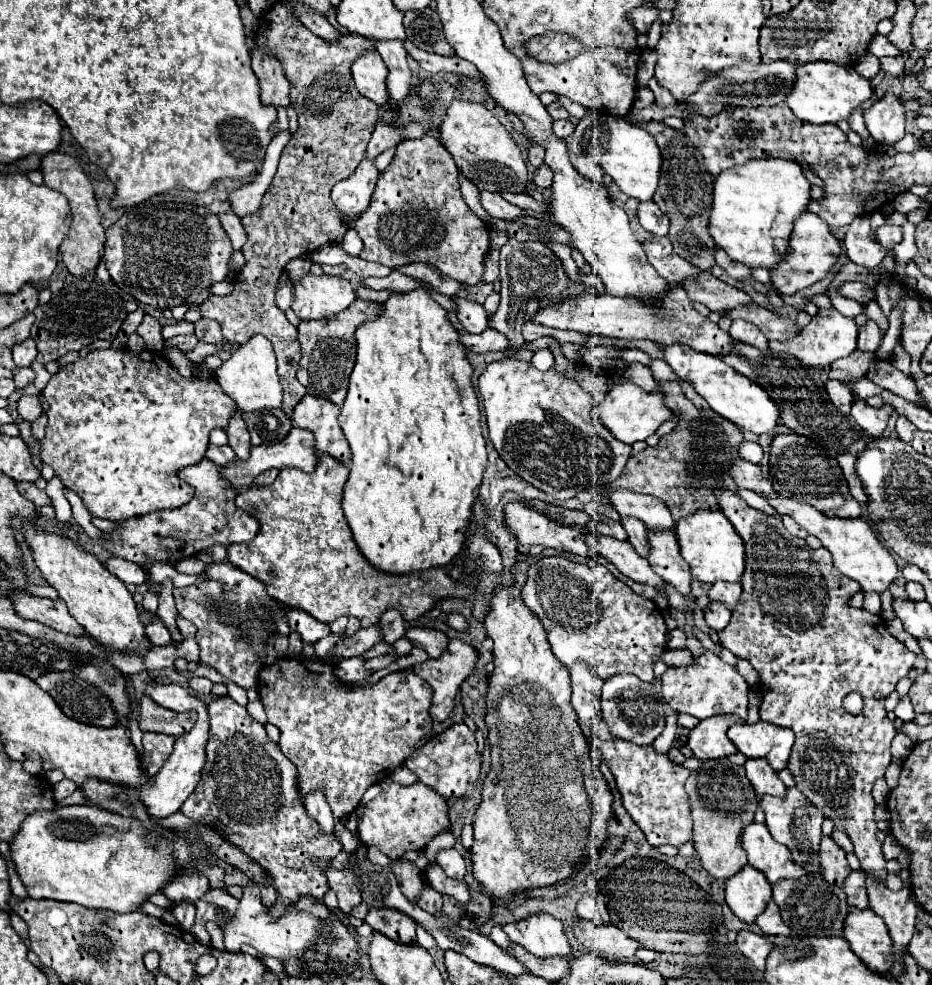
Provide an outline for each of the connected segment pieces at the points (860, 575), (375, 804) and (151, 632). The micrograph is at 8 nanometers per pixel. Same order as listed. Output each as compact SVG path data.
M763 495L765 501L779 513L779 515L789 515L793 517L801 527L807 529L807 533L815 535L825 549L831 551L833 555L833 565L835 569L839 569L843 575L855 579L857 583L861 583L863 591L885 591L895 575L897 575L897 563L891 555L889 549L885 549L881 545L881 541L875 537L871 525L865 519L839 519L839 517L825 517L823 513L819 513L815 507L807 505L807 503L799 503L787 497L767 497Z
M391 779L381 781L381 793L367 803L365 813L359 821L359 839L365 845L379 847L387 857L399 859L407 851L423 849L437 833L449 825L449 807L439 793L431 787L415 781L409 787L403 787Z
M155 617L153 623L147 625L145 631L147 631L147 639L151 641L151 645L161 645L163 647L163 645L169 645L171 643L171 635L169 635L167 627L157 617Z

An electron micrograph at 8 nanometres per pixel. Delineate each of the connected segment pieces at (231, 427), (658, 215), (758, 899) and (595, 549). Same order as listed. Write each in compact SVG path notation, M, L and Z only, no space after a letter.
M233 413L233 417L229 419L227 425L227 439L231 449L235 451L235 455L239 459L247 459L249 457L249 449L251 449L251 439L249 439L249 431L241 419L239 413Z
M653 201L639 203L637 217L639 217L639 225L645 231L649 231L651 235L655 235L655 237L665 237L667 235L669 221L667 221L667 217L663 217L661 209Z
M745 865L735 877L725 881L725 901L729 909L745 923L753 923L761 915L771 899L771 885L759 869Z
M585 531L583 537L585 537L585 541L587 541L587 545L589 545L589 549L591 549L593 555L605 557L625 577L655 587L658 593L655 600L656 607L659 610L668 608L669 602L661 592L664 580L651 569L651 565L647 563L645 557L641 557L641 555L635 553L635 549L627 541L617 541L613 537L597 535L597 533L591 533L591 531Z

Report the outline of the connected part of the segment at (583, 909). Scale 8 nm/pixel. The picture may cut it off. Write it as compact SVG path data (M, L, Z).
M585 895L577 903L577 915L579 917L585 917L585 919L591 919L595 923L611 923L605 903L601 903L601 901L597 901L597 899L589 897L589 895Z

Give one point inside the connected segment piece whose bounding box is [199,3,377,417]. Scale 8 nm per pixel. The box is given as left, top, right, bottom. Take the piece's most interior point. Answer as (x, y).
(297, 216)

